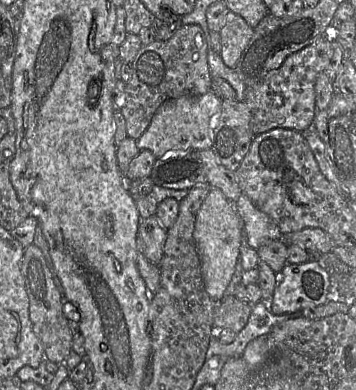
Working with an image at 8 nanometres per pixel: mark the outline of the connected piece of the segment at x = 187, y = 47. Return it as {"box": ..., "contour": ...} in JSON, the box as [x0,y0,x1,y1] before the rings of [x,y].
{"box":[121,25,212,140],"contour":[[[182,25],[166,41],[155,40],[142,46],[131,62],[132,75],[125,88],[125,104],[121,109],[126,121],[127,136],[137,140],[166,101],[183,95],[203,95],[212,91],[207,42],[202,28]]]}

